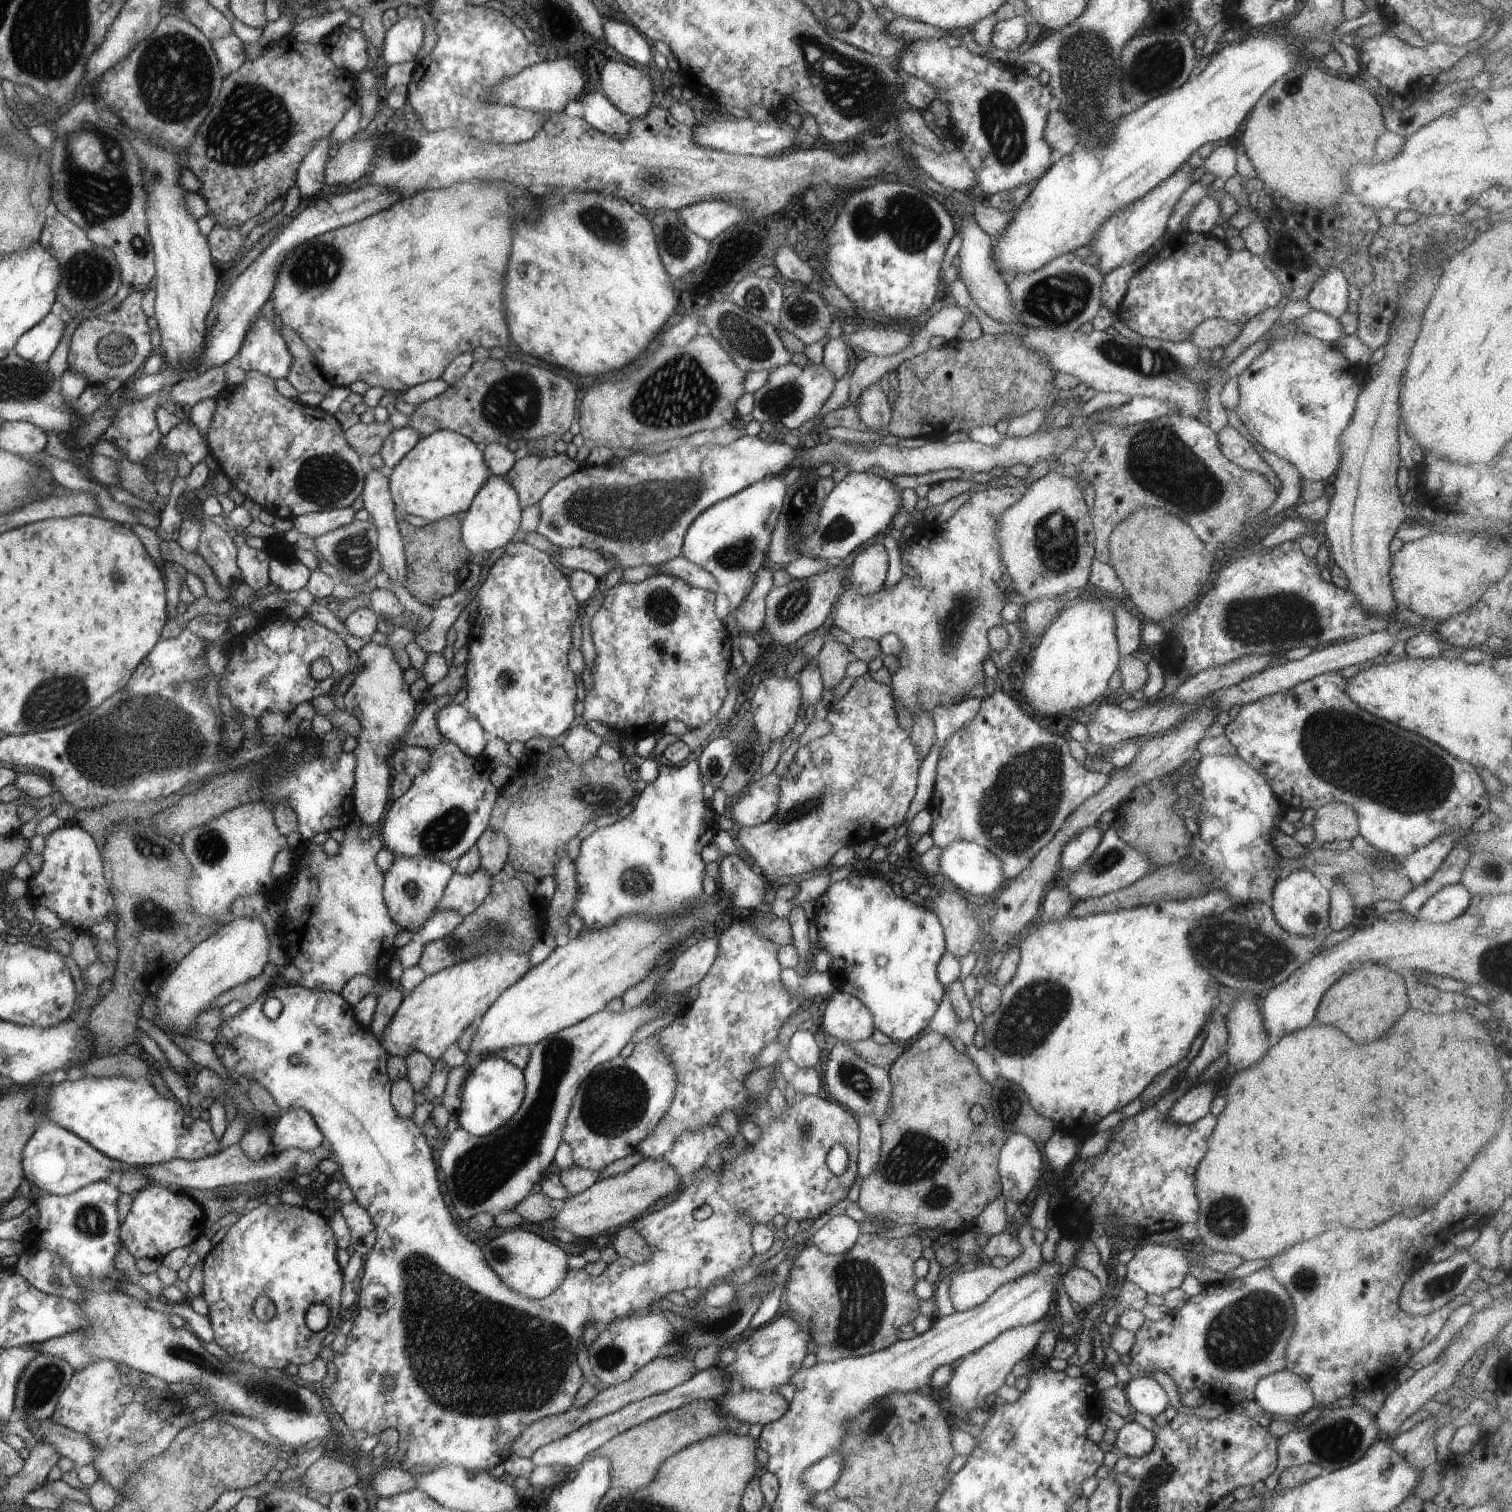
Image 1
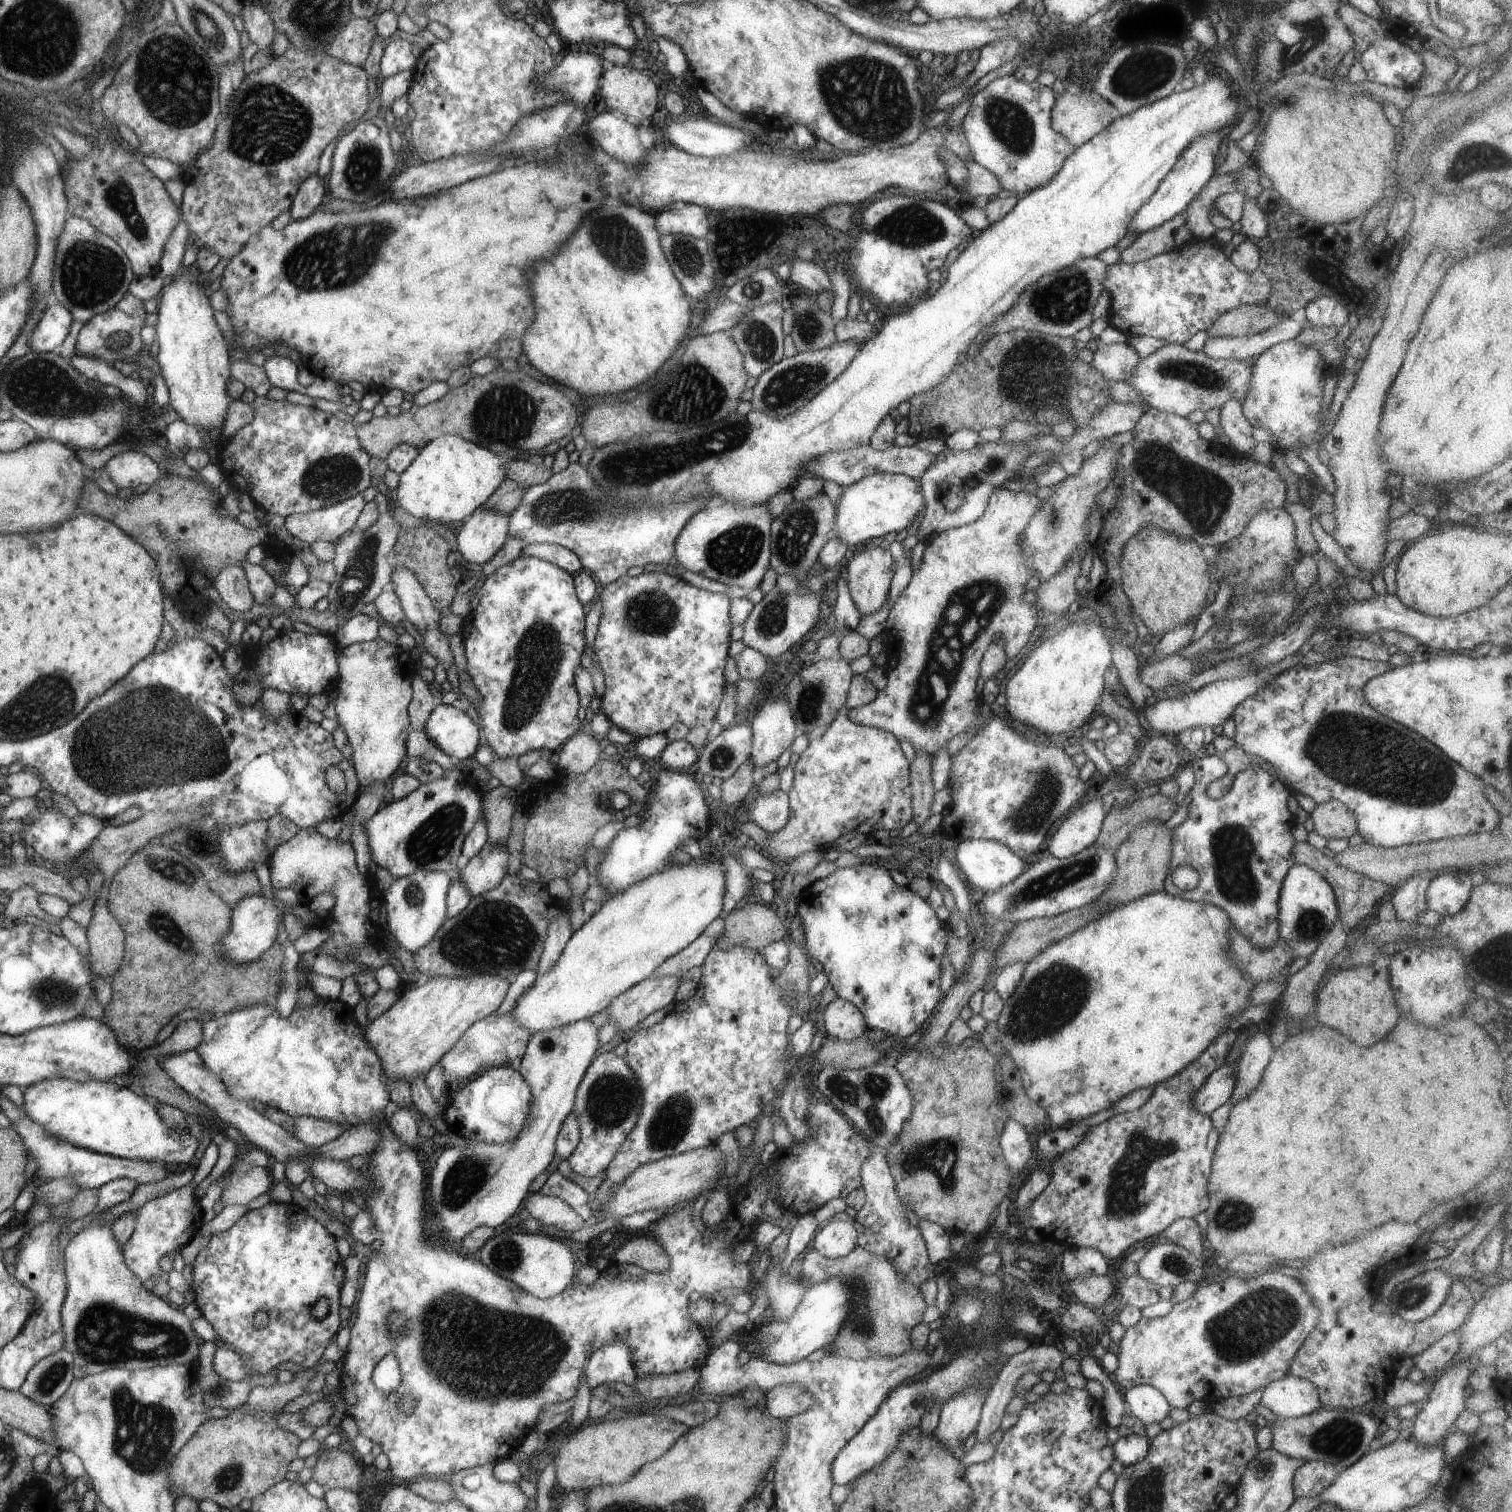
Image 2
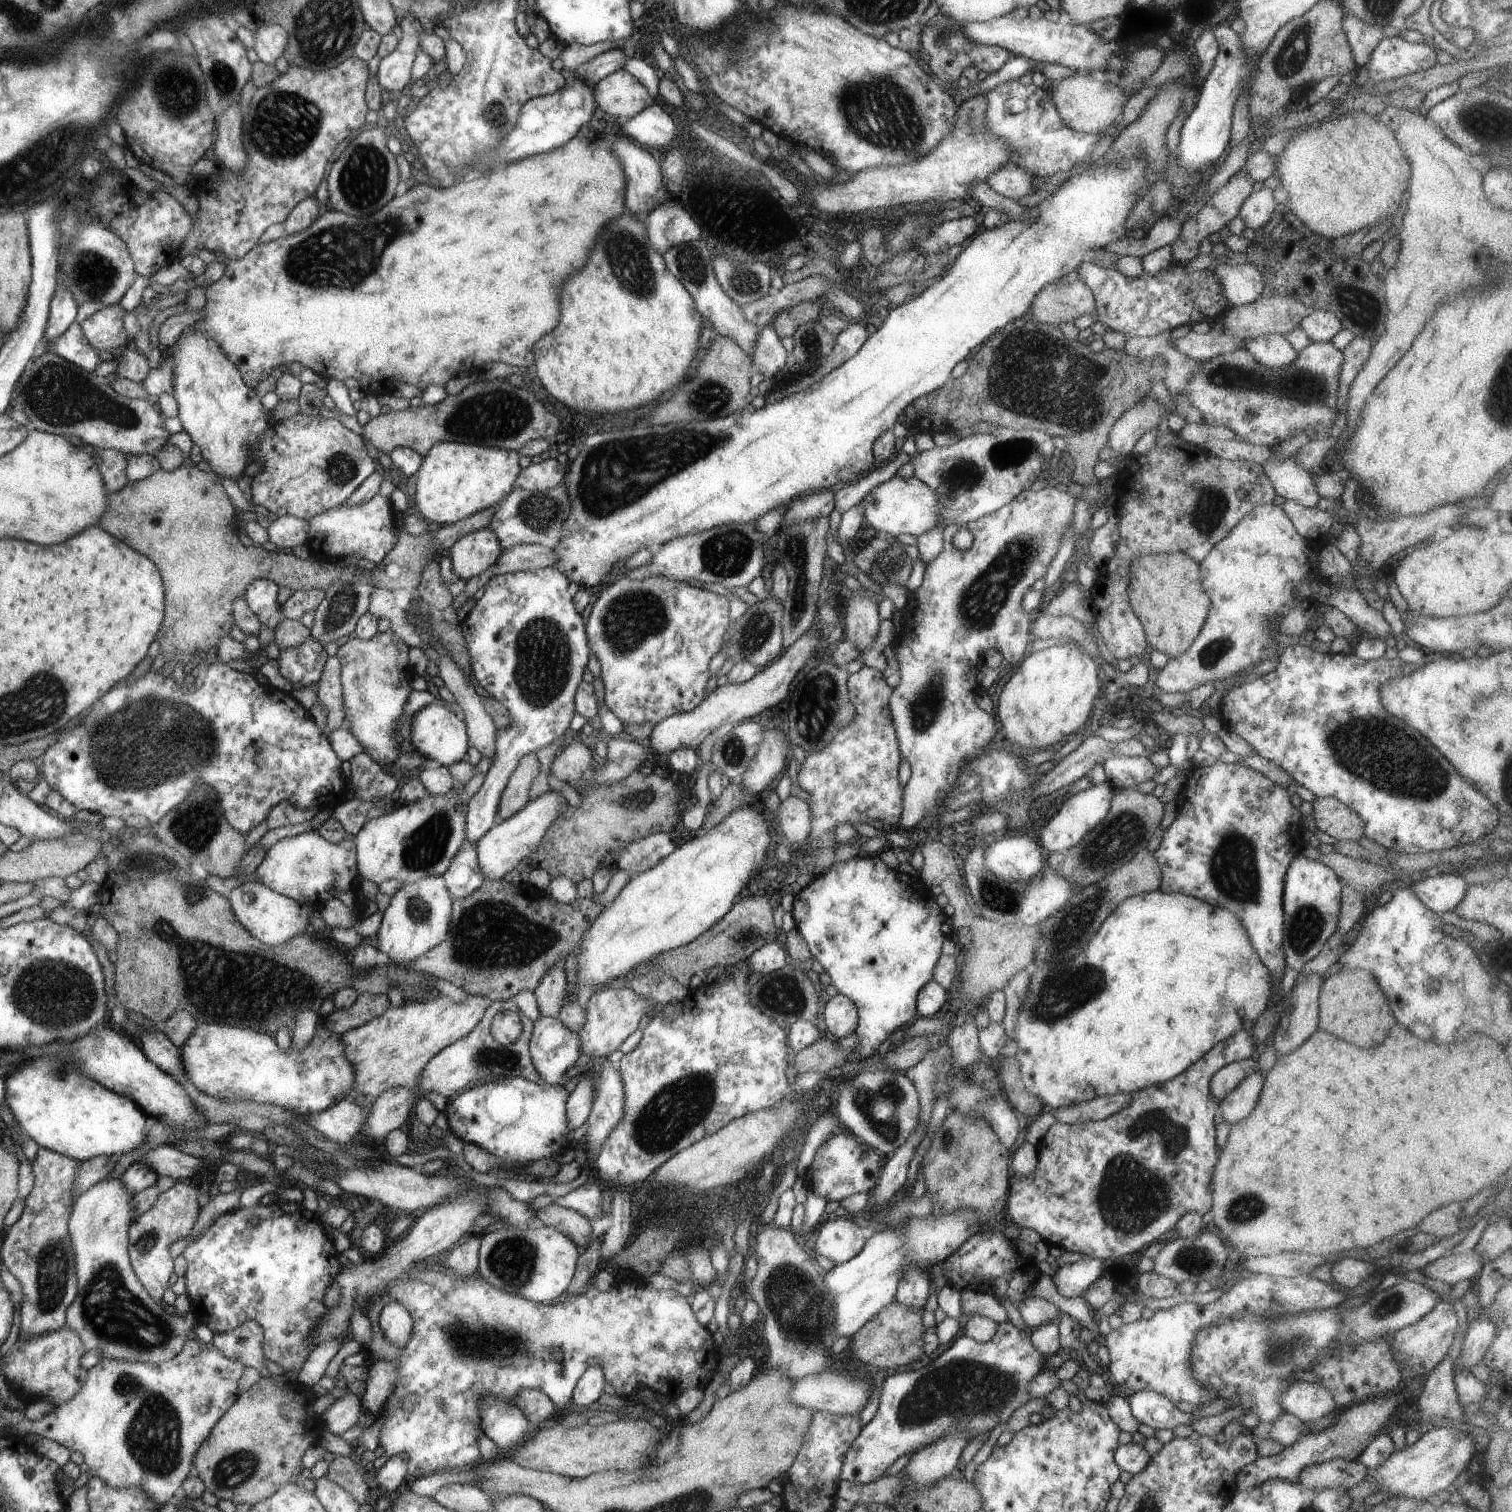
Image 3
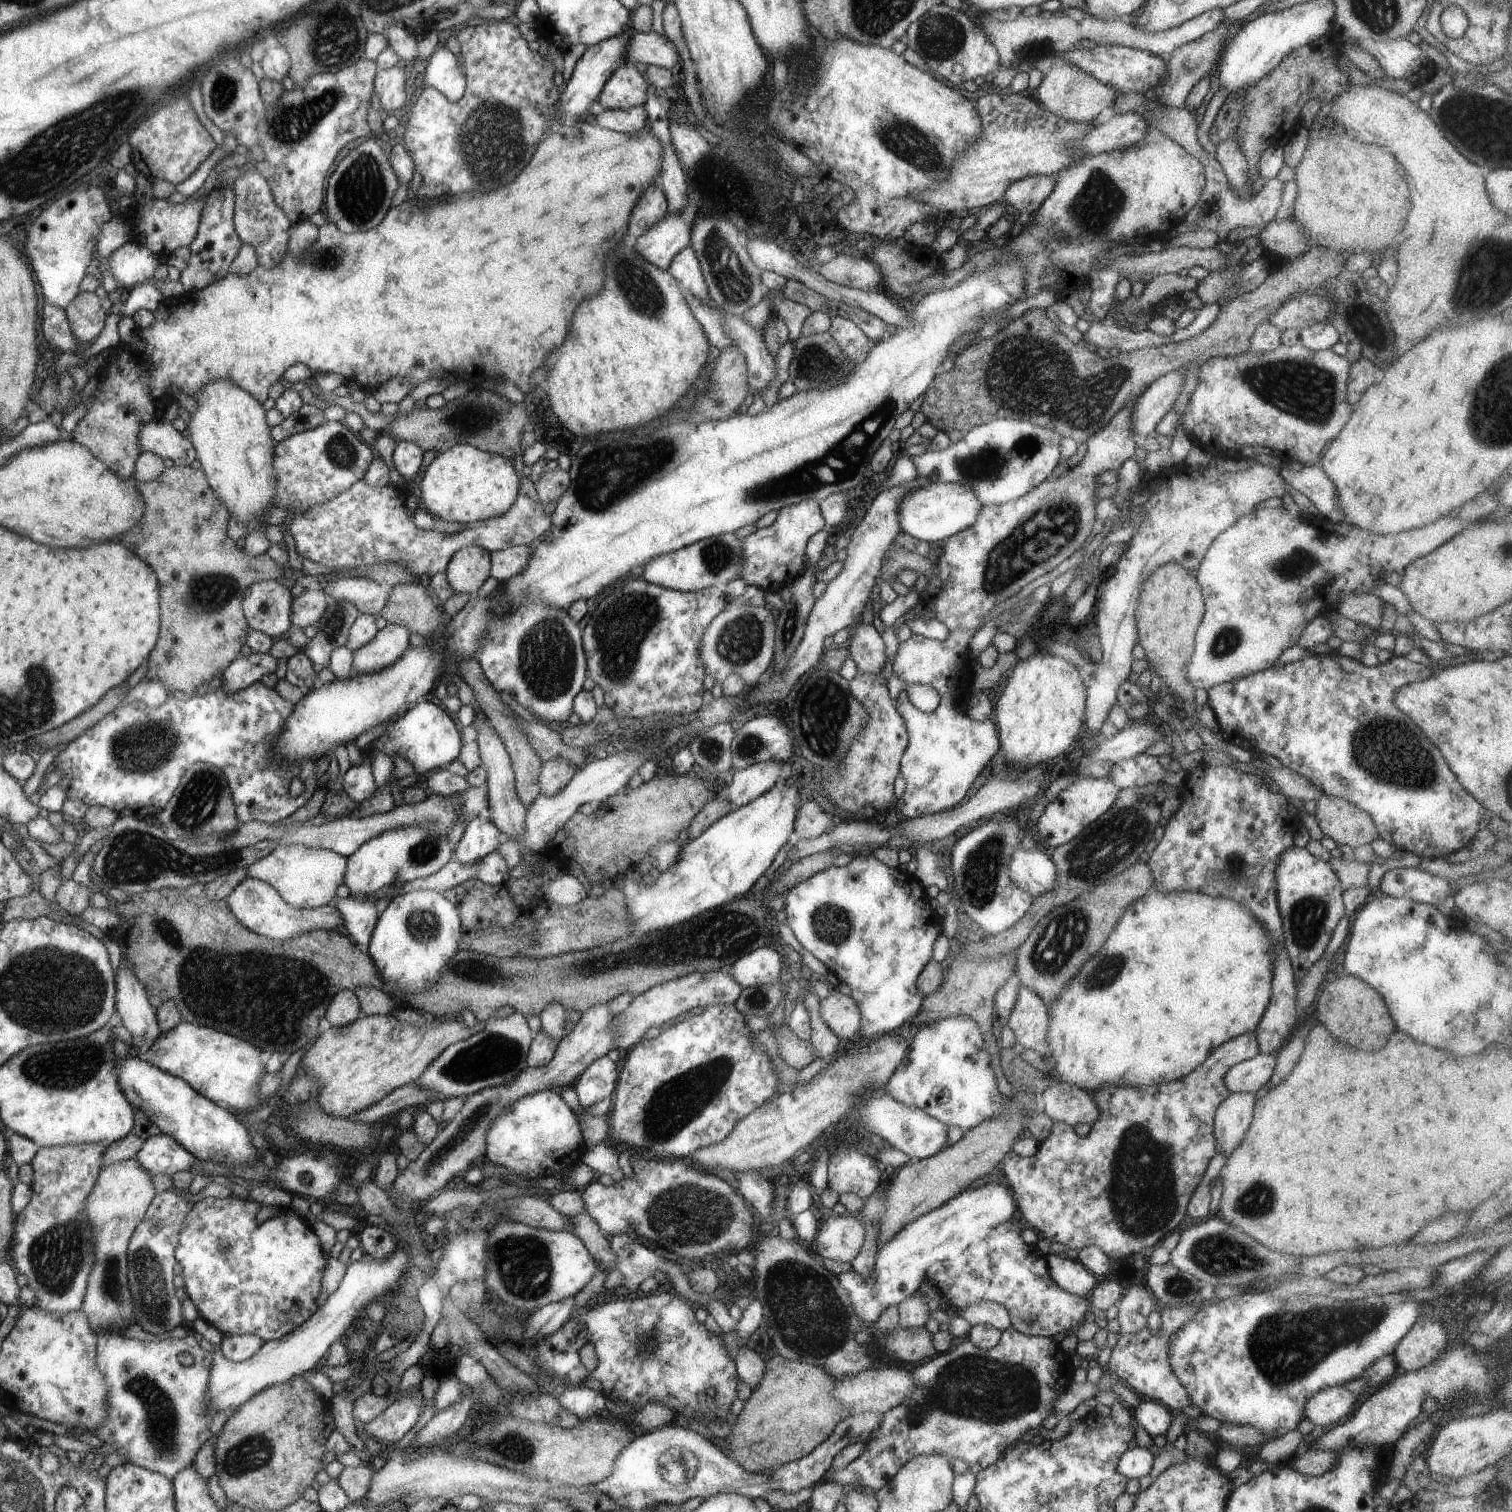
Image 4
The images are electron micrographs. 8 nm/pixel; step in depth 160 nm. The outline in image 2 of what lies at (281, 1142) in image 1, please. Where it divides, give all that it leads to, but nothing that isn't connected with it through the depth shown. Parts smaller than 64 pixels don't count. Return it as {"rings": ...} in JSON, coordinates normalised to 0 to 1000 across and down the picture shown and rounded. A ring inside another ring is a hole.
{"rings":[[[197,739],[193,750],[200,756],[210,759],[222,754],[228,748],[228,746],[224,741]]]}

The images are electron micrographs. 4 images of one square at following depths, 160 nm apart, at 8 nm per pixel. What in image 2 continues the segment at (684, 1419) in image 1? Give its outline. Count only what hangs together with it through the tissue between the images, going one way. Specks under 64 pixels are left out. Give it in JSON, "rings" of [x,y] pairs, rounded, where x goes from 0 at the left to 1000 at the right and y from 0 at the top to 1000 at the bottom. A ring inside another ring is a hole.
{"rings":[[[438,935],[433,937],[415,937],[405,940],[389,940],[378,946],[370,954],[368,960],[366,960],[368,980],[374,987],[411,981],[423,970],[440,962],[456,946],[452,941],[440,938]]]}

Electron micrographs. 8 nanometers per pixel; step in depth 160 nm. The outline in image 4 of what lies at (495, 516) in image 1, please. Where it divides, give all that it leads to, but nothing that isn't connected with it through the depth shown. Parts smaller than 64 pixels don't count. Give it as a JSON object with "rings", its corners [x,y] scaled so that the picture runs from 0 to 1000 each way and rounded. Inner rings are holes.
{"rings":[[[307,362],[296,371],[295,382],[302,392],[313,395],[324,382],[325,366],[317,362]]]}

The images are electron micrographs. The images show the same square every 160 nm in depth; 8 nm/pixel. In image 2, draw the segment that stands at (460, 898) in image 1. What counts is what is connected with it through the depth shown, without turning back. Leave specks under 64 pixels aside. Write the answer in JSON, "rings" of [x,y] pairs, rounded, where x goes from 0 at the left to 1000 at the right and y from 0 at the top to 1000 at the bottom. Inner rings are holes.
{"rings":[[[323,556],[314,567],[312,567],[308,571],[304,572],[303,580],[308,583],[312,593],[316,593],[328,587],[332,583],[332,581],[336,578],[335,570],[336,562],[335,558],[330,559],[329,558]]]}

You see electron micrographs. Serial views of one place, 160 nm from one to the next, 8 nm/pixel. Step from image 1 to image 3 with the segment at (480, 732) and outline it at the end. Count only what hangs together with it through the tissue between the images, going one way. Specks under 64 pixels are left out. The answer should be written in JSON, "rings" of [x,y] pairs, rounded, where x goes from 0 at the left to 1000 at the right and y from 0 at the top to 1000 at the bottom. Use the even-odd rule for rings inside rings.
{"rings":[[[287,464],[274,472],[272,478],[271,491],[274,493],[275,497],[280,501],[289,504],[289,507],[296,507],[308,501],[308,497],[310,497],[308,479],[308,476],[302,475],[302,472],[295,470],[295,467]]]}

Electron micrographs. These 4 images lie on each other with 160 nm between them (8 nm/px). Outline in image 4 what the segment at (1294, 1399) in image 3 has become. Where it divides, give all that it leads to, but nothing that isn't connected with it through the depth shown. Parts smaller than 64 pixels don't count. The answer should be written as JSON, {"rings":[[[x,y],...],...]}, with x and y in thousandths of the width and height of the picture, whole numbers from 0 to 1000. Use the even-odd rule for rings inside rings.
{"rings":[[[889,916],[880,917],[869,921],[864,928],[863,938],[877,946],[890,938],[897,930],[898,925]]]}

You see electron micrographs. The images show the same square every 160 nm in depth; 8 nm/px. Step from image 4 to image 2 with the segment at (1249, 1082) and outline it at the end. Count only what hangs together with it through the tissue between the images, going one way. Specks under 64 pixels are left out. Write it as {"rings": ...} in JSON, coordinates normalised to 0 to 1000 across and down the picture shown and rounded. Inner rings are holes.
{"rings":[[[810,704],[798,714],[795,720],[790,724],[790,731],[796,737],[802,737],[805,733],[811,730],[815,723],[817,712],[816,704]]]}

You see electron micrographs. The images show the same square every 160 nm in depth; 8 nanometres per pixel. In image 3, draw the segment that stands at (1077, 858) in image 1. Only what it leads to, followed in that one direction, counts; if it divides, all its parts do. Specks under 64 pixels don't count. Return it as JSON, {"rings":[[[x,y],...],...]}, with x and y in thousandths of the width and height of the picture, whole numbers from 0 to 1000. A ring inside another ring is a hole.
{"rings":[[[733,517],[721,519],[719,522],[706,527],[698,537],[688,547],[686,556],[692,565],[701,563],[710,560],[716,554],[721,550],[732,538],[735,534],[735,521]]]}

